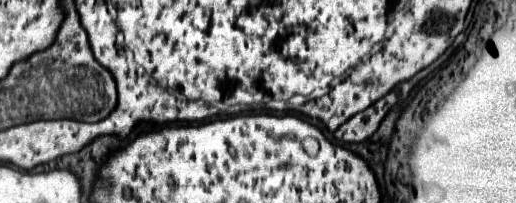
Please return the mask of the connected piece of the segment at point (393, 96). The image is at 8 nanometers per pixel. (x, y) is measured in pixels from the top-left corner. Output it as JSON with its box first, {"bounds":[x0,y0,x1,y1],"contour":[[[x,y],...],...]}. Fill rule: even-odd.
{"bounds":[336,91,400,143],"contour":[[[392,91],[386,97],[382,97],[378,103],[370,105],[366,111],[360,111],[358,115],[354,115],[352,119],[348,119],[342,127],[336,129],[336,139],[346,141],[346,143],[360,143],[364,139],[368,139],[384,121],[384,117],[388,115],[388,111],[400,101],[398,93]]]}

